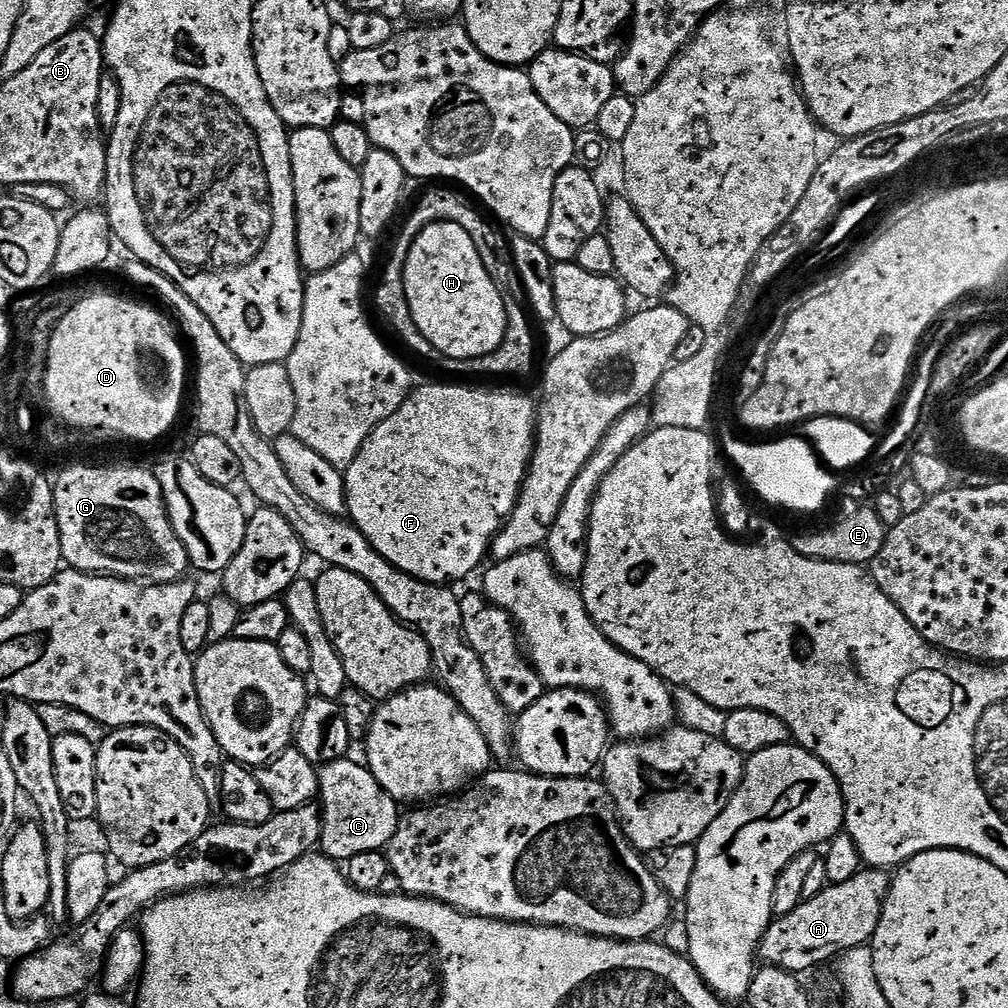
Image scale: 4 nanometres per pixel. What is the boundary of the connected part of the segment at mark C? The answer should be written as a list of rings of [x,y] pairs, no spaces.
[[[352,758],[335,760],[319,769],[318,807],[322,818],[319,851],[329,860],[337,862],[347,862],[350,858],[354,858],[354,854],[387,849],[388,844],[394,838],[402,815],[401,809],[396,809],[399,808],[398,801],[378,783],[370,769],[363,763],[355,764]]]

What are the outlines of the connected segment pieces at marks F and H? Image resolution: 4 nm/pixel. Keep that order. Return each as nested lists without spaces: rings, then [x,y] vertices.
[[[424,384],[417,387],[366,438],[366,442],[360,448],[360,453],[350,462],[350,466],[344,472],[344,489],[348,499],[347,515],[351,523],[355,524],[360,533],[398,570],[410,574],[419,580],[425,580],[428,584],[451,585],[451,580],[464,580],[480,563],[484,556],[489,555],[492,547],[492,539],[500,531],[508,515],[514,510],[516,499],[520,497],[520,488],[524,484],[524,475],[528,472],[528,464],[532,460],[532,453],[536,446],[536,417],[538,415],[538,404],[534,399],[523,396],[520,392],[487,392],[484,388],[467,388],[464,384]]]
[[[440,220],[426,226],[426,230],[422,230],[418,238],[414,238],[404,267],[404,285],[410,314],[414,314],[414,326],[418,326],[422,338],[426,338],[426,342],[430,342],[430,346],[434,346],[441,357],[479,362],[486,354],[502,346],[502,338],[506,336],[509,322],[503,291],[501,285],[486,270],[474,246],[474,238],[470,238],[470,234],[462,230],[462,226]]]

